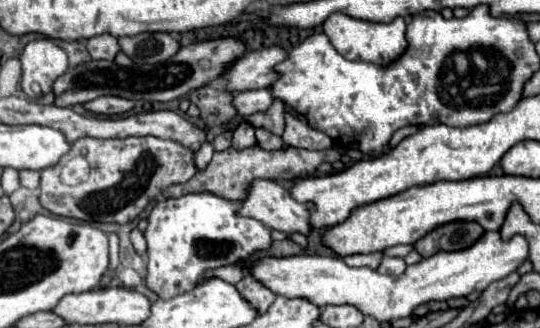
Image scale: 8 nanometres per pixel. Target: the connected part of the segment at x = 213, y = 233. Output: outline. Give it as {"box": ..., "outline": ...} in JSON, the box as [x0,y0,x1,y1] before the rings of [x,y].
{"box":[144,193,270,299],"outline":[[[196,193],[196,195],[184,195],[176,199],[164,199],[158,201],[148,215],[148,227],[144,231],[146,243],[148,243],[148,264],[146,284],[154,293],[158,293],[160,299],[170,299],[180,293],[192,291],[196,287],[196,281],[202,271],[216,269],[224,265],[238,263],[240,259],[246,259],[258,249],[270,247],[270,229],[266,229],[260,221],[240,217],[236,215],[236,209],[240,207],[240,201],[226,201],[212,193]]]}

